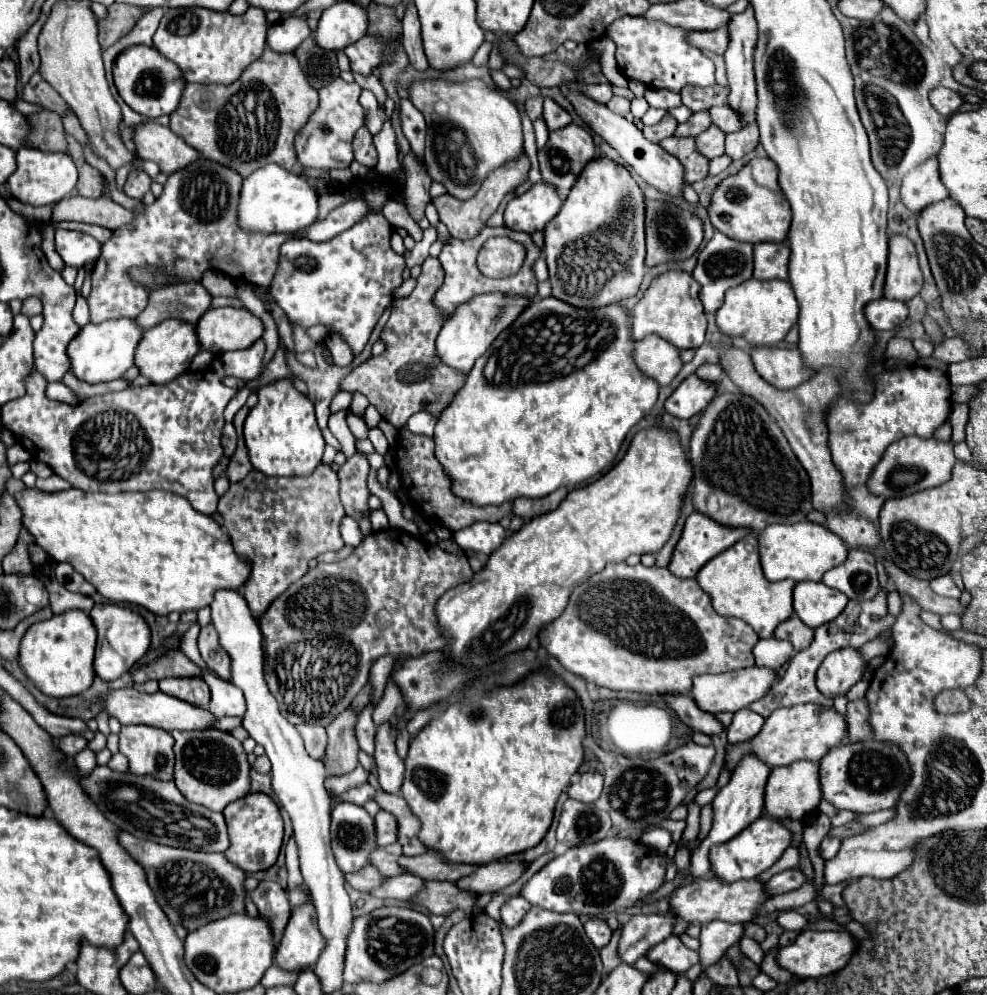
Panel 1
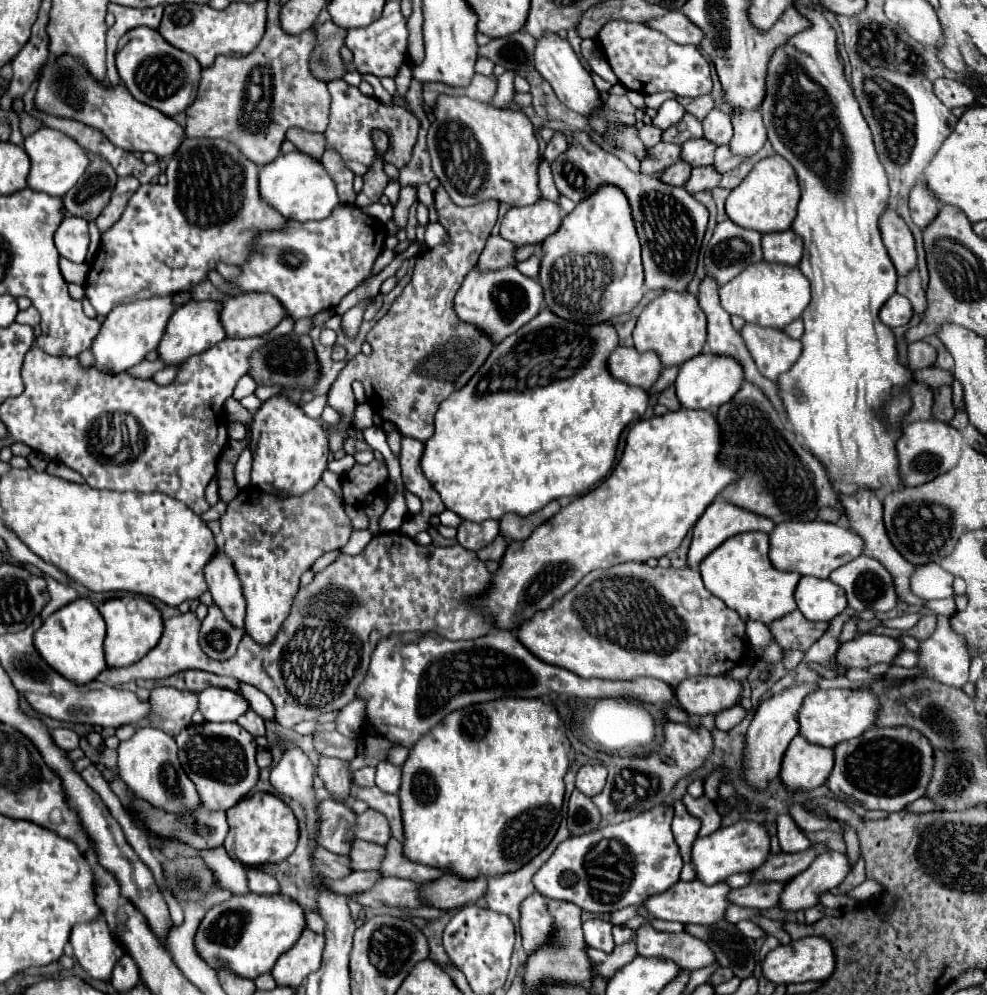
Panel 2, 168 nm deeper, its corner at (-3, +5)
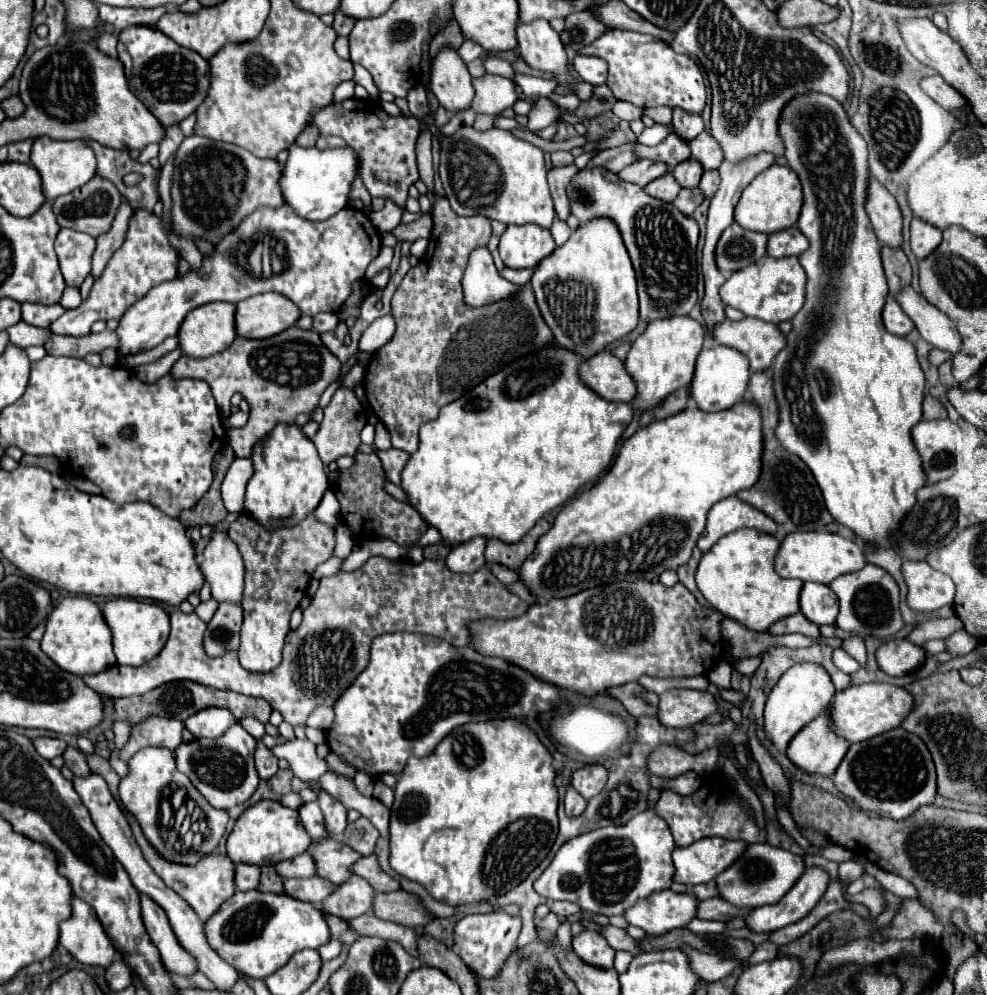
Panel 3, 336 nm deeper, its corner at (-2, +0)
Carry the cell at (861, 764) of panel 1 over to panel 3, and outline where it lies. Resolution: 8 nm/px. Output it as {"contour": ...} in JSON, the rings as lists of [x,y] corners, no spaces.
{"contour":[[[895,727],[869,741],[853,743],[833,775],[837,791],[849,797],[863,811],[887,819],[905,819],[915,809],[931,805],[937,797],[935,765],[927,745],[913,733]]]}

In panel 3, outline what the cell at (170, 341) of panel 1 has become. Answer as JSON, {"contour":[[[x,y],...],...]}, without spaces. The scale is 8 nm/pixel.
{"contour":[[[207,303],[189,311],[177,333],[181,353],[203,359],[225,351],[237,337],[233,313],[233,303]]]}

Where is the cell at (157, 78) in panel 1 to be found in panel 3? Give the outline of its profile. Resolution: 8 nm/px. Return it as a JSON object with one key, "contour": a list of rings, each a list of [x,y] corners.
{"contour":[[[129,27],[119,35],[119,61],[125,67],[125,77],[131,91],[145,107],[165,125],[177,125],[201,105],[209,89],[209,63],[195,51],[171,41],[153,27]]]}

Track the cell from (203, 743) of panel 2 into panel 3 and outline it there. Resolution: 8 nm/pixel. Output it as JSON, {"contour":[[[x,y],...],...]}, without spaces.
{"contour":[[[235,723],[217,739],[195,739],[191,743],[181,743],[175,749],[177,769],[189,777],[197,791],[215,809],[229,809],[245,803],[259,785],[259,775],[253,765],[255,745],[257,739],[253,739],[239,723]]]}

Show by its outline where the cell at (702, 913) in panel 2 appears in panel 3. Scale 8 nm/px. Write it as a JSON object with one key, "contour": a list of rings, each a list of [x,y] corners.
{"contour":[[[671,889],[649,895],[637,901],[625,919],[629,925],[645,929],[649,935],[663,935],[677,927],[687,927],[697,917],[699,899],[695,893],[675,893]]]}

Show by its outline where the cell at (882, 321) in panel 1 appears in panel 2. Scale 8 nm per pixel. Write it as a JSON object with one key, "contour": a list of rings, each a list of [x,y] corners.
{"contour":[[[892,294],[890,300],[882,306],[880,310],[880,320],[890,326],[890,328],[896,328],[896,326],[906,326],[912,318],[912,306],[910,302],[900,296],[900,294]]]}

